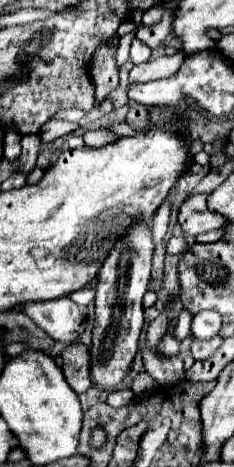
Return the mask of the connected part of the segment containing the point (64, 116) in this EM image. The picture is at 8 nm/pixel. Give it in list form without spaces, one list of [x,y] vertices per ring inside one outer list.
[[[67,109],[67,110],[59,110],[52,116],[52,118],[56,118],[56,120],[68,120],[71,122],[78,123],[85,115],[85,112],[80,109]]]

